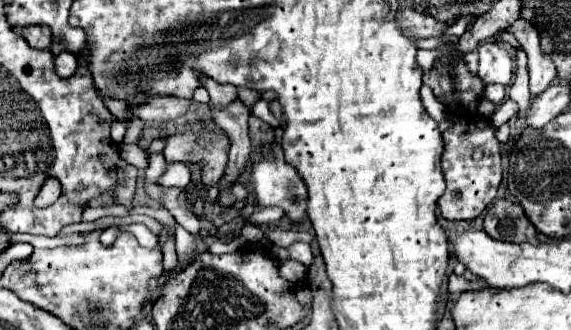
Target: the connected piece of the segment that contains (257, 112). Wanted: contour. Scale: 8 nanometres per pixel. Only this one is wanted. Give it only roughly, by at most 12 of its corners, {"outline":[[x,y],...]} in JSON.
{"outline":[[266,100],[250,108],[254,116],[262,118],[270,126],[280,126],[278,120],[270,114]]}

